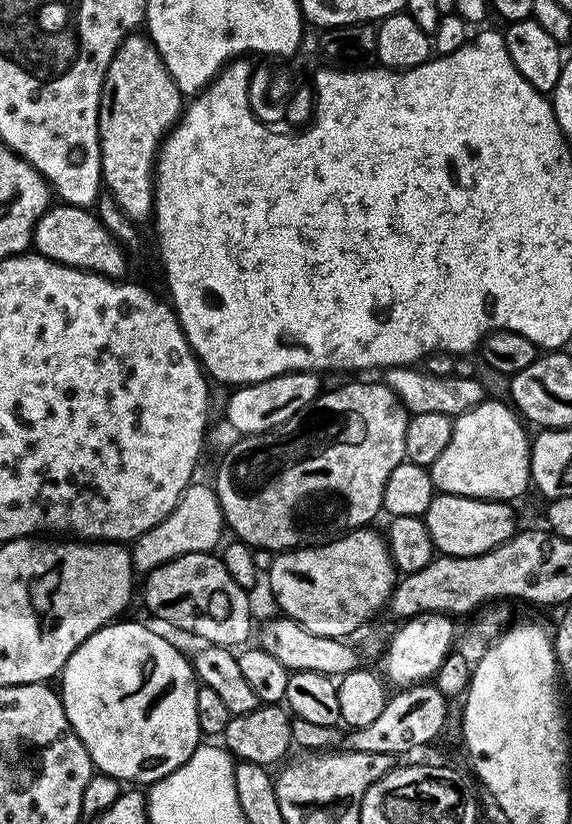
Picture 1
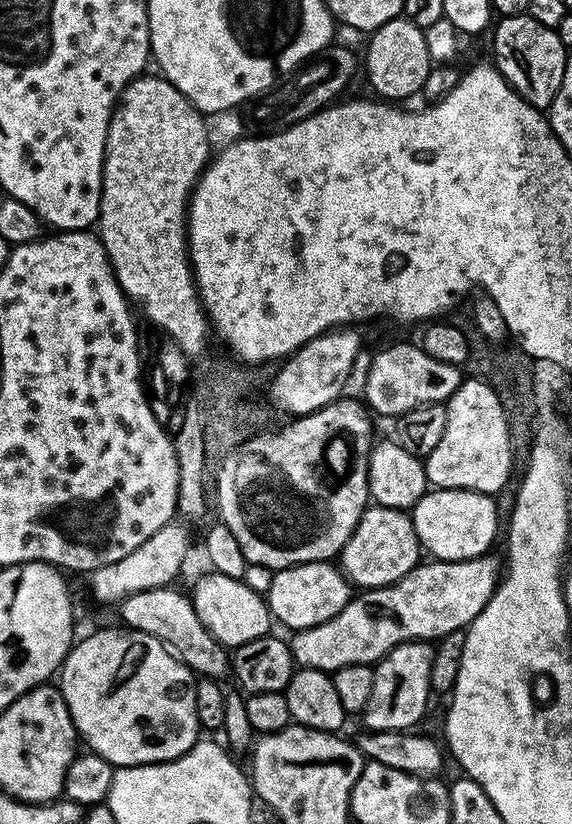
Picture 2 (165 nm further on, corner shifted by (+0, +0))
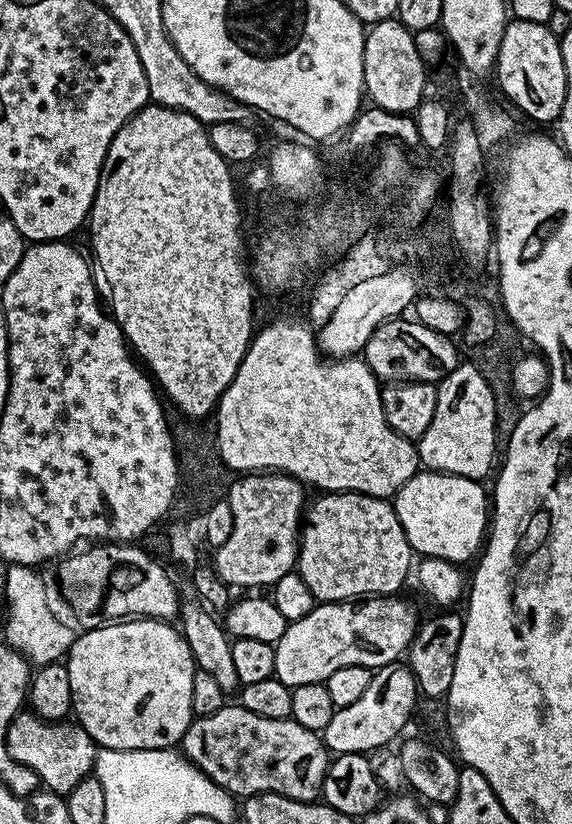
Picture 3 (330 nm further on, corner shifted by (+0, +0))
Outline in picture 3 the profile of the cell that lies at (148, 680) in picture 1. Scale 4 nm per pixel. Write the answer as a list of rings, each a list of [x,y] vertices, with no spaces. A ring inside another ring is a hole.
[[[147,618],[104,622],[96,627],[100,628],[81,631],[66,657],[75,723],[82,725],[100,748],[146,750],[179,745],[194,719],[190,686],[197,669],[179,627]]]

